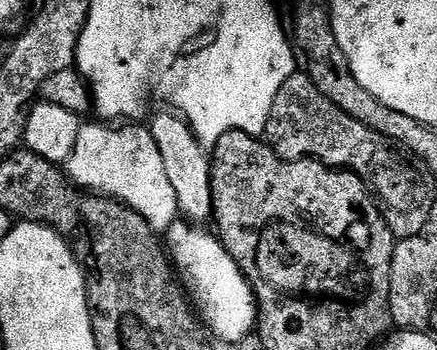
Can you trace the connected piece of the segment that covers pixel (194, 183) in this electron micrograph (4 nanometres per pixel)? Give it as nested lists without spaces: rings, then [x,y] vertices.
[[[173,111],[168,112],[155,114],[153,122],[148,122],[147,128],[153,134],[159,153],[163,155],[163,165],[167,167],[167,175],[171,178],[171,185],[175,187],[180,216],[193,223],[205,223],[205,220],[208,222],[213,215],[210,154],[206,146],[197,140],[192,126],[184,116]]]

